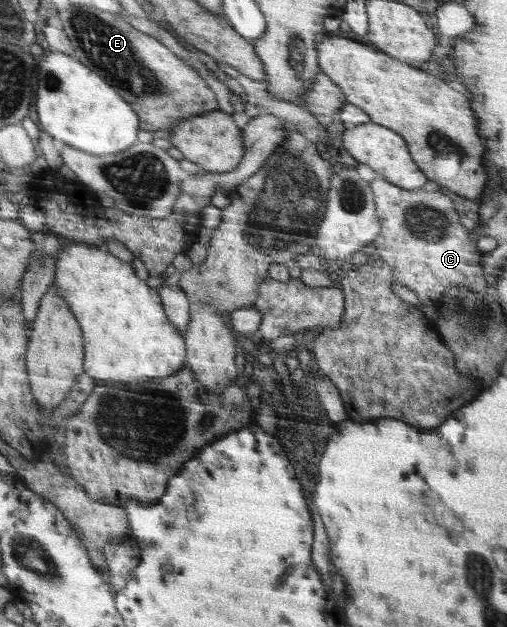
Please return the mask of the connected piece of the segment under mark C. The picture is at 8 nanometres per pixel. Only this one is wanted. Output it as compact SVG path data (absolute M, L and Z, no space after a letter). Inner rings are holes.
M377 176L371 182L375 194L377 215L382 225L382 233L372 242L377 248L374 258L388 264L394 270L395 282L413 290L425 306L437 306L445 296L447 289L455 285L463 285L475 292L483 290L487 283L483 280L483 268L479 264L481 250L479 246L469 242L469 230L459 224L459 216L453 208L453 200L441 192L425 192L418 188L407 190L405 187L395 186L387 179Z

